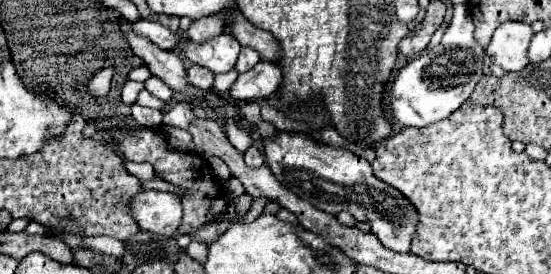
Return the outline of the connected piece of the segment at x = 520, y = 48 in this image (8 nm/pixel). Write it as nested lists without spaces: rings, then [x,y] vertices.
[[[506,21],[494,31],[486,53],[492,63],[500,65],[502,69],[520,71],[528,65],[528,47],[532,35],[534,31],[530,25]]]

